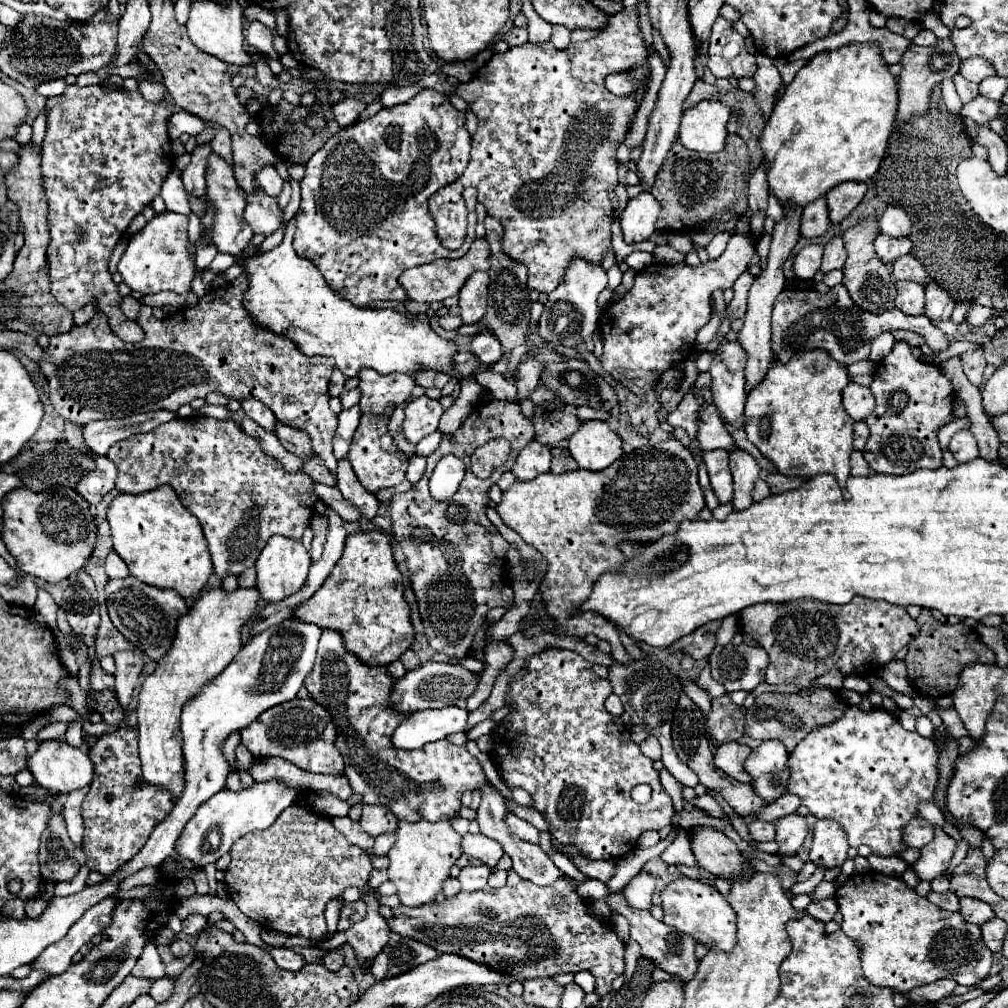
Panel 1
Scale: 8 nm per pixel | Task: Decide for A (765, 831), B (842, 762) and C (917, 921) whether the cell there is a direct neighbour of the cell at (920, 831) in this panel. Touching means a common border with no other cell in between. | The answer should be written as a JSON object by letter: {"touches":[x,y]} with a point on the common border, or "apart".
{"A":"apart","B":{"touches":[902,830]},"C":"apart"}

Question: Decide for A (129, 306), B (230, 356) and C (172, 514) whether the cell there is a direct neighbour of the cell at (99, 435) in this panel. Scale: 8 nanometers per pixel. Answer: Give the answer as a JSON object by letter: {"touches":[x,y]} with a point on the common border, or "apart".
{"A":"apart","B":{"touches":[103,419]},"C":"apart"}

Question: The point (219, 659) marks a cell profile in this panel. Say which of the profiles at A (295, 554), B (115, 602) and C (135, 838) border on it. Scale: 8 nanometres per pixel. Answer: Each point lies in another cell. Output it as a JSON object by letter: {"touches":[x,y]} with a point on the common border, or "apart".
{"A":{"touches":[258,592]},"B":{"touches":[174,634]},"C":{"touches":[141,769]}}

